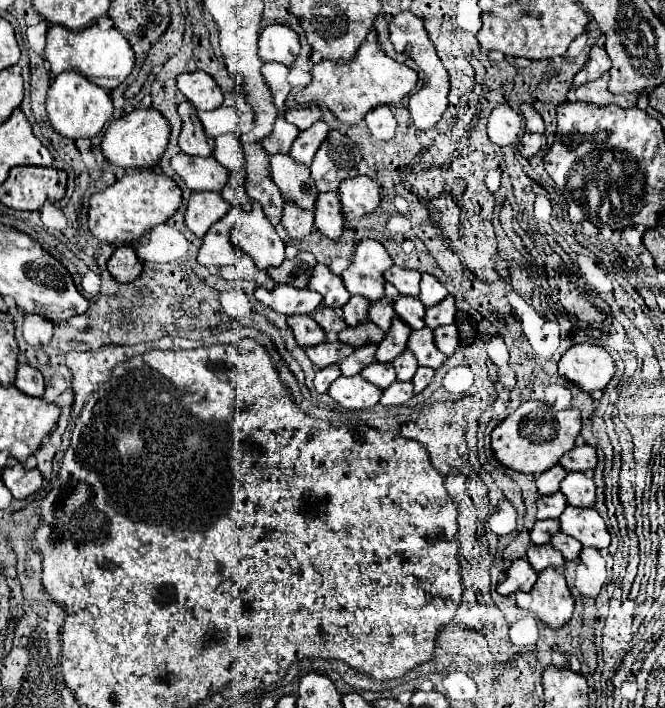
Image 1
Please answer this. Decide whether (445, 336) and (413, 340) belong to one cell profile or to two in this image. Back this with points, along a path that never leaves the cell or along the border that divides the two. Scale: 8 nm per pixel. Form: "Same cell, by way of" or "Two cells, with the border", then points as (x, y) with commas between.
Two cells, with the border (433, 330), (436, 347), (442, 353), (444, 353), (444, 355), (447, 356)

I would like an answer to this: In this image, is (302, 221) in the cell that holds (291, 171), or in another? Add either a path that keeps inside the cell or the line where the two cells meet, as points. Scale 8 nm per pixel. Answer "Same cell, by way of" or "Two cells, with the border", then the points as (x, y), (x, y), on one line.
Two cells, with the border (285, 200), (290, 200), (291, 202), (294, 202), (294, 205), (297, 205), (302, 209), (313, 210)

